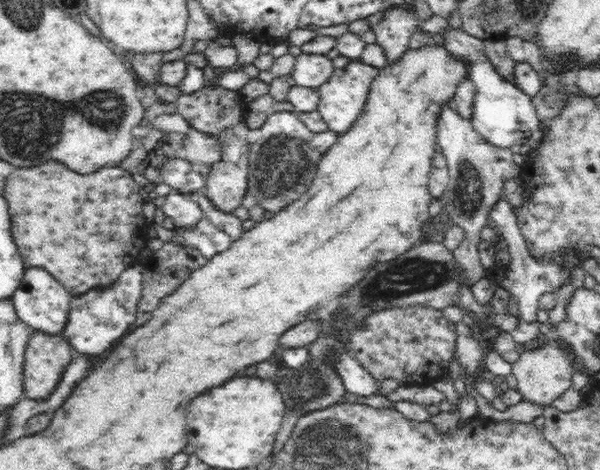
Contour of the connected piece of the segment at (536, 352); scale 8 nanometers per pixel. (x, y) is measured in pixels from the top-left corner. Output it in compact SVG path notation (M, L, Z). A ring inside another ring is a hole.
M552 333L546 337L544 347L521 353L518 361L514 361L511 365L511 377L516 377L513 386L520 392L521 397L540 407L548 408L554 399L570 389L573 385L571 379L574 371L571 364L573 354L570 350L562 339Z

